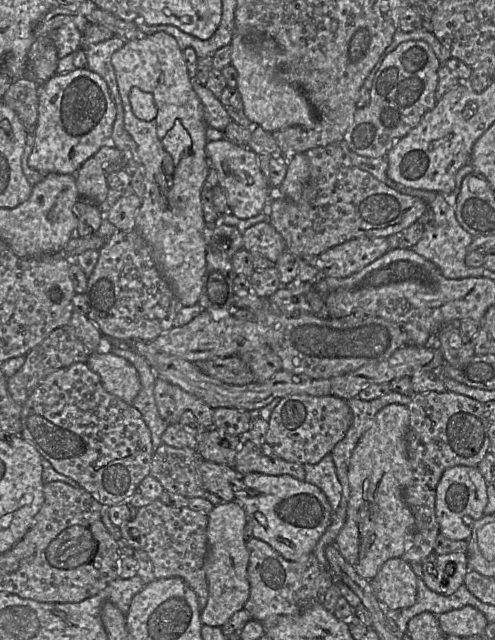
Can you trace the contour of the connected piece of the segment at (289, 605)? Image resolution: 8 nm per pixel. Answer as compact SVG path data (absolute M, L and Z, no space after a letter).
M251 538L246 546L249 551L250 596L244 609L252 619L263 623L270 618L299 614L319 603L320 574L325 567L318 562L314 552L305 559L289 561L260 539Z

